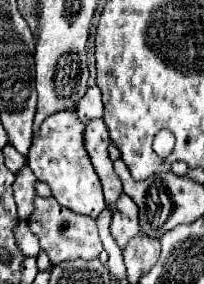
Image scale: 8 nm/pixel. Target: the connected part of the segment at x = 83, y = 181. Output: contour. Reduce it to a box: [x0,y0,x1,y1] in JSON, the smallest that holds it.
[27,111,105,217]

